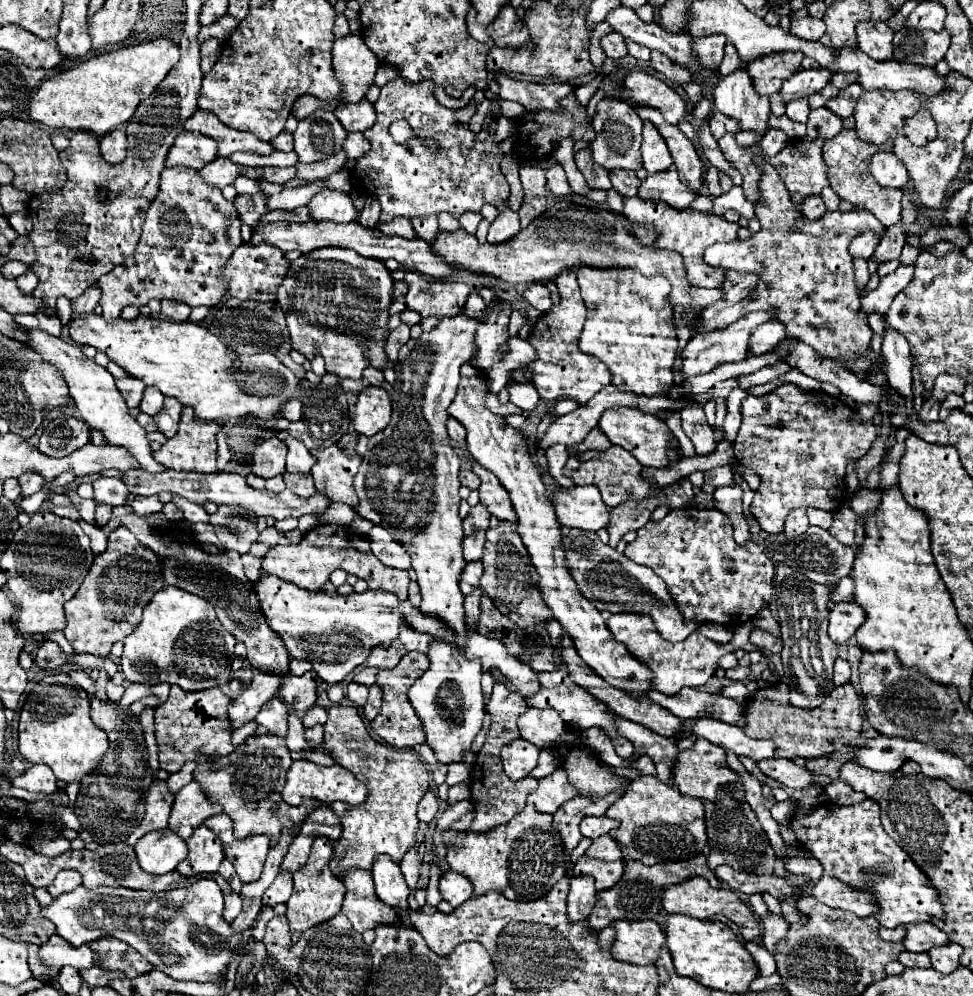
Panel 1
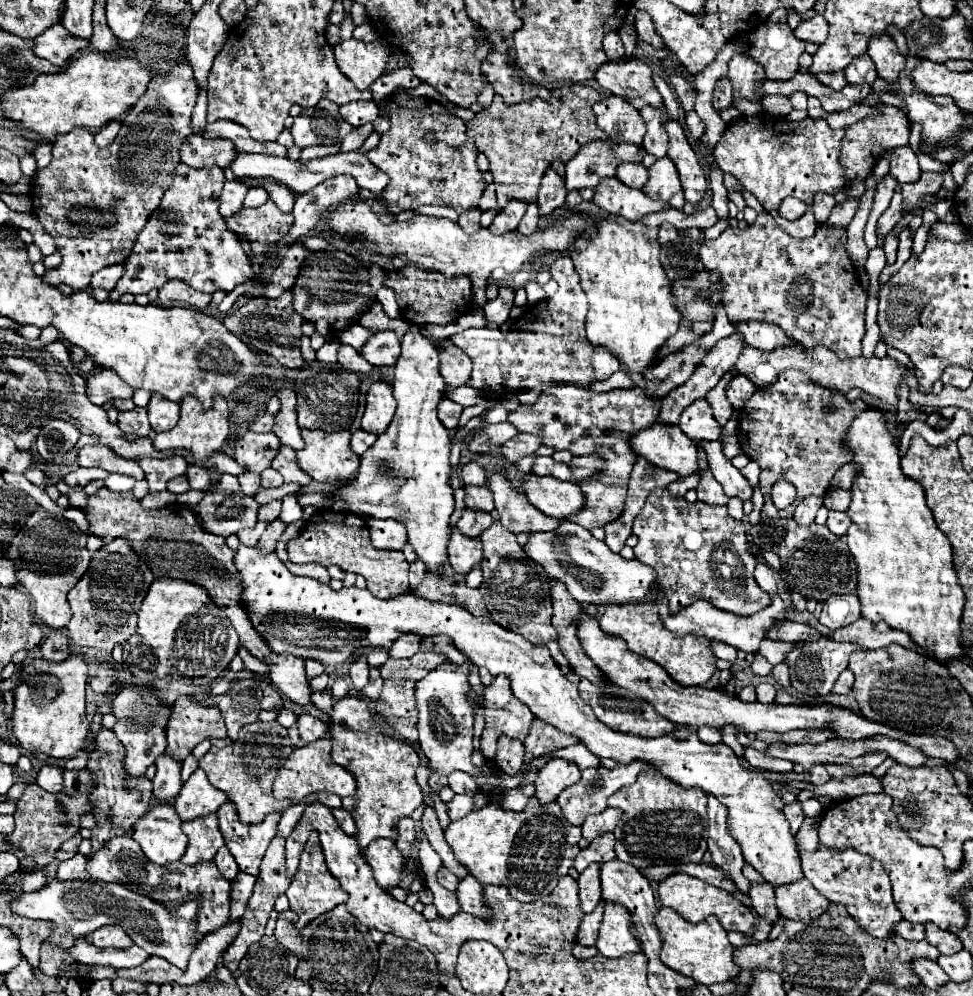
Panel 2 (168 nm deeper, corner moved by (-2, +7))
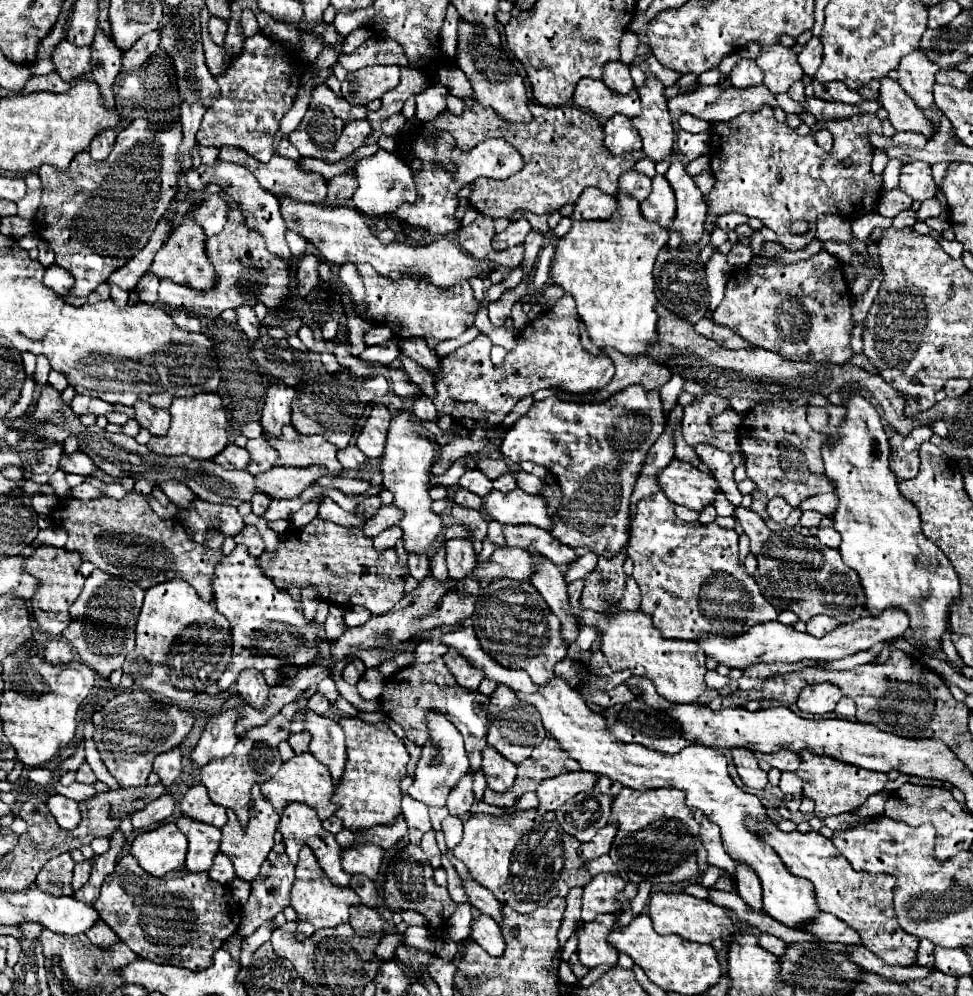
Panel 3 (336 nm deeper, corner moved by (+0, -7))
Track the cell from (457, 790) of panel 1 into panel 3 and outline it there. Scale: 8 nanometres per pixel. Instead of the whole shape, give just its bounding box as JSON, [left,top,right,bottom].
[447,776,475,816]

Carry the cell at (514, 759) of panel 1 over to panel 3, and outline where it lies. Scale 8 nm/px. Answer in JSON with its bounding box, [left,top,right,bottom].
[483,748,517,792]

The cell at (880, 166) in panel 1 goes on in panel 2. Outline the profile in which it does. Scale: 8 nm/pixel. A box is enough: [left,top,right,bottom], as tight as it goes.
[891,146,921,184]

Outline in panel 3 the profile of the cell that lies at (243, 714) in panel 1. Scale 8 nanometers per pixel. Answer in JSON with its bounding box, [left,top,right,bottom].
[191,706,241,768]

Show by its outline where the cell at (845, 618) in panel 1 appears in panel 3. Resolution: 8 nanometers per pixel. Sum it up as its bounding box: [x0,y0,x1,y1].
[807,616,841,638]

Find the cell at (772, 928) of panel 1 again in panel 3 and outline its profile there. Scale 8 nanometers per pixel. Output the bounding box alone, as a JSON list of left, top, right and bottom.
[737,864,763,912]

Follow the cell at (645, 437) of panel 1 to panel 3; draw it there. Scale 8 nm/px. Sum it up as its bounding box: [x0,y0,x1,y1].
[657,458,717,510]

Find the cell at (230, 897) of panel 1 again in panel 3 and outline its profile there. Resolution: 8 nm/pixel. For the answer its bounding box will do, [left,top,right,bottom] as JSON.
[93,854,241,972]

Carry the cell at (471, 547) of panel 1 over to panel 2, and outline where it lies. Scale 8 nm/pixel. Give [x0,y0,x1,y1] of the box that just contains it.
[457,508,493,536]

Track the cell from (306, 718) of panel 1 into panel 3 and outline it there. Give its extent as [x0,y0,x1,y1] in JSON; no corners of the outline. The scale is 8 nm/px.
[307,694,329,716]

